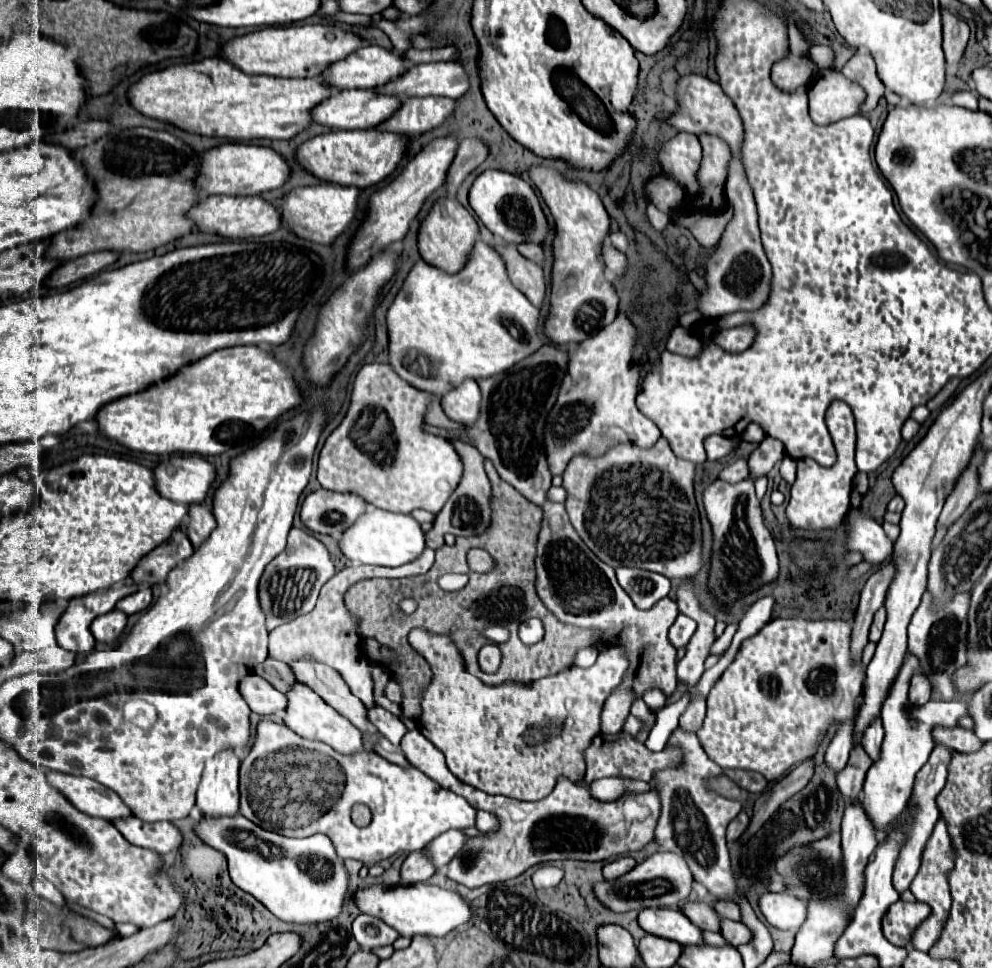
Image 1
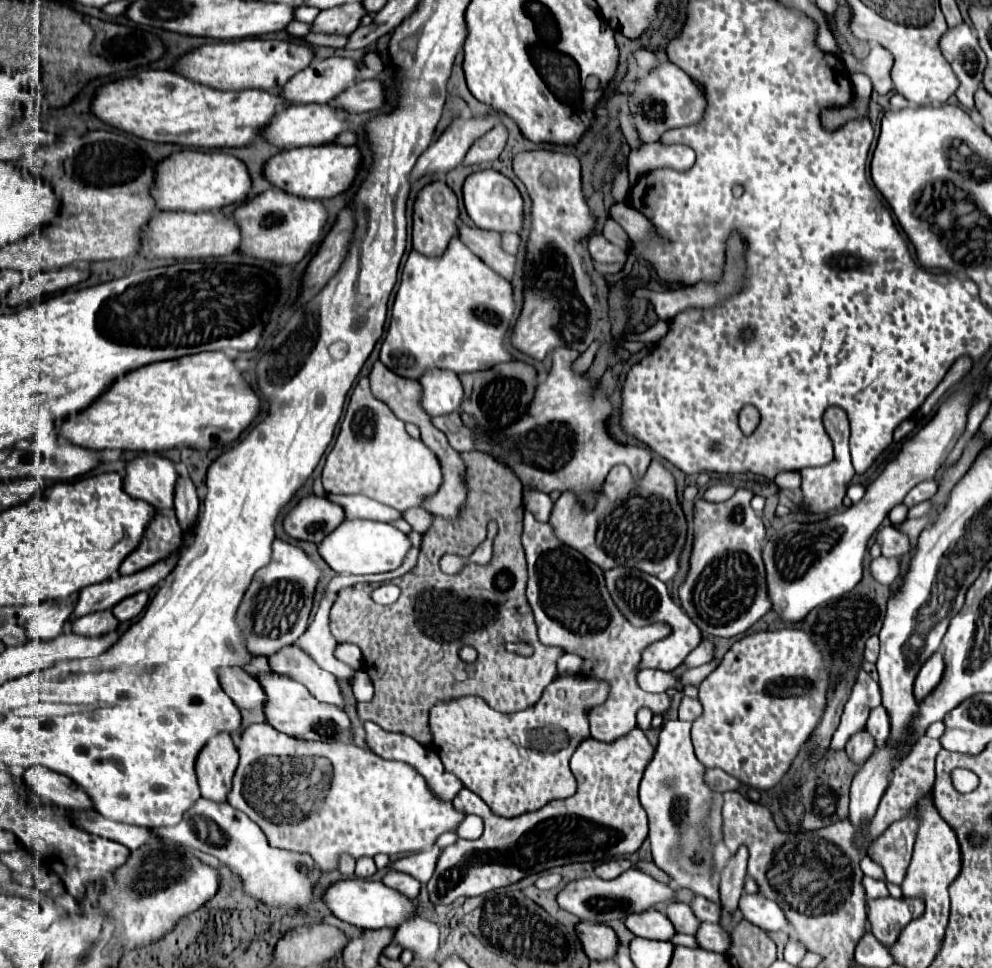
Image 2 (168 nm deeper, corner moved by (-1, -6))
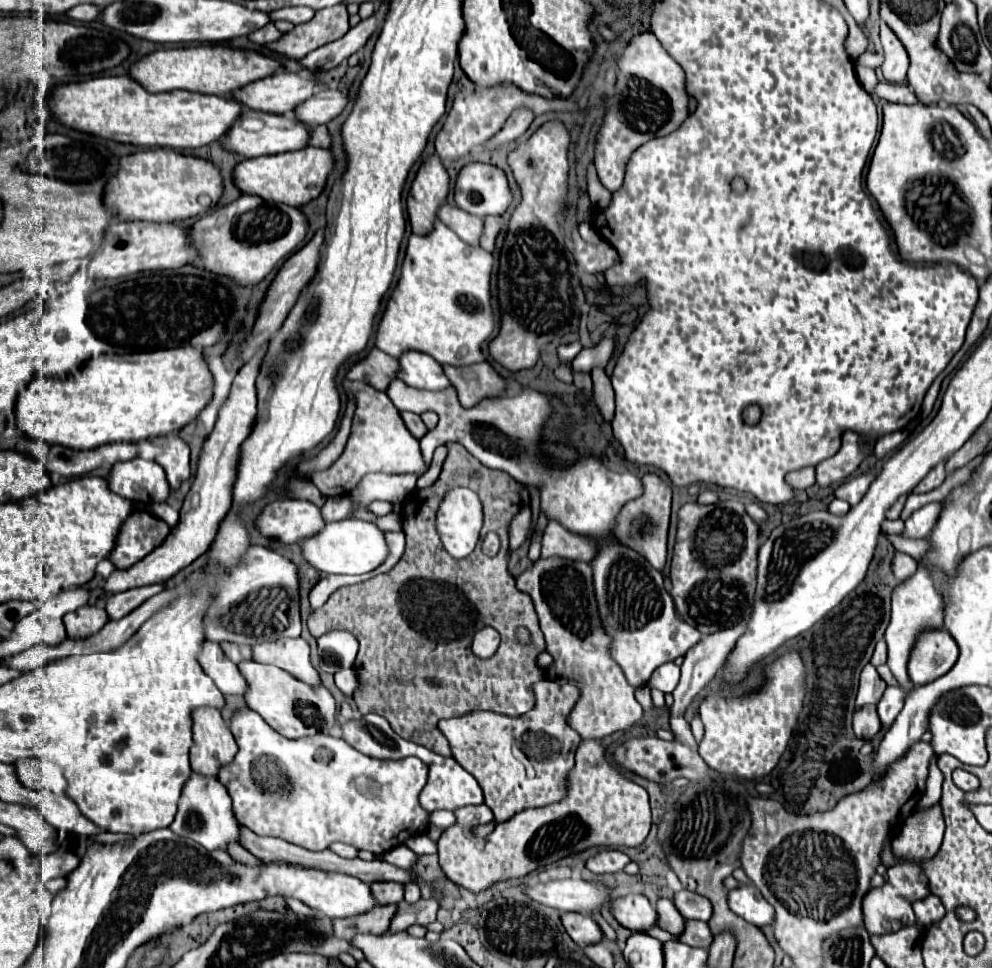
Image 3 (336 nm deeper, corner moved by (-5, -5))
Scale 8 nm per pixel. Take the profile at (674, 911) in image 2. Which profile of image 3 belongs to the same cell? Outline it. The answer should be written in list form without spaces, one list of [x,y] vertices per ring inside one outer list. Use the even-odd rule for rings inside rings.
[[[662,898],[658,900],[656,904],[656,910],[658,910],[658,926],[674,936],[680,936],[686,928],[686,918],[678,912],[678,908],[674,906],[672,900],[668,898]]]

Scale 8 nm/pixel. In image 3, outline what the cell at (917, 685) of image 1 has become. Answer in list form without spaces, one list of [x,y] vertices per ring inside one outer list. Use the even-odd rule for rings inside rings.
[[[930,630],[922,634],[914,654],[908,662],[910,680],[916,686],[934,682],[936,678],[944,676],[958,658],[958,646],[954,638],[946,630]],[[940,658],[940,662],[938,662]]]

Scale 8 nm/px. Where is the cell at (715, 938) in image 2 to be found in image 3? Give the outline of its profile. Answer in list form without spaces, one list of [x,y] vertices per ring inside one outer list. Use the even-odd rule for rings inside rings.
[[[688,920],[686,922],[686,934],[680,934],[680,940],[684,944],[690,944],[690,946],[710,948],[710,944],[712,944],[712,930],[710,930],[708,922]]]

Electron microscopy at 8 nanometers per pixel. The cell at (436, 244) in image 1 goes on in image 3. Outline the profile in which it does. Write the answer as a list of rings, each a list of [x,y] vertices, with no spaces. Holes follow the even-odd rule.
[[[430,156],[418,170],[412,182],[406,206],[412,232],[418,236],[430,234],[438,220],[438,210],[450,194],[450,178],[438,156]]]

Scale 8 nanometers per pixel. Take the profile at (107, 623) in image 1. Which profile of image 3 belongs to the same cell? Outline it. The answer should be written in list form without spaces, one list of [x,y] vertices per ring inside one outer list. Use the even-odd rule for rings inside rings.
[[[82,606],[64,618],[64,626],[70,638],[86,638],[92,636],[94,632],[102,630],[102,626],[108,622],[106,610],[98,606]]]

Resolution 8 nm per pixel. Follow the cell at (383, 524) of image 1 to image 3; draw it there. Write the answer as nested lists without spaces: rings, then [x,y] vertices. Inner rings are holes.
[[[358,518],[328,522],[322,534],[306,538],[302,544],[304,558],[318,570],[326,574],[366,574],[384,564],[390,554],[386,534],[374,522],[364,522]]]

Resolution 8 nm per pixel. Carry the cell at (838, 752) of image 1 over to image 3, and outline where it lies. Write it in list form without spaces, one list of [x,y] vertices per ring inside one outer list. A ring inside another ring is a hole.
[[[866,664],[860,674],[860,688],[856,696],[856,710],[860,710],[866,704],[878,704],[882,694],[886,690],[886,682],[878,676],[876,668],[872,664]]]

